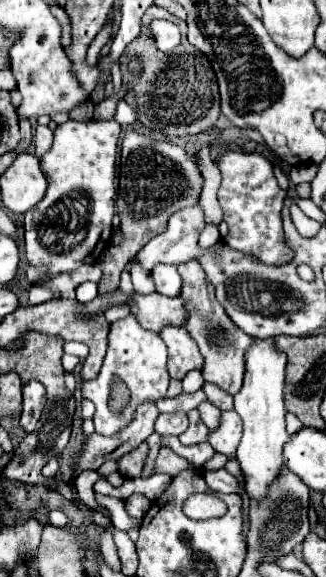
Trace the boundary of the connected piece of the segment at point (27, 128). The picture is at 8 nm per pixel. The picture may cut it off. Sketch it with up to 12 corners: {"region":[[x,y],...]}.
{"region":[[21,120],[21,142],[17,154],[25,152],[31,144],[31,122]]}

